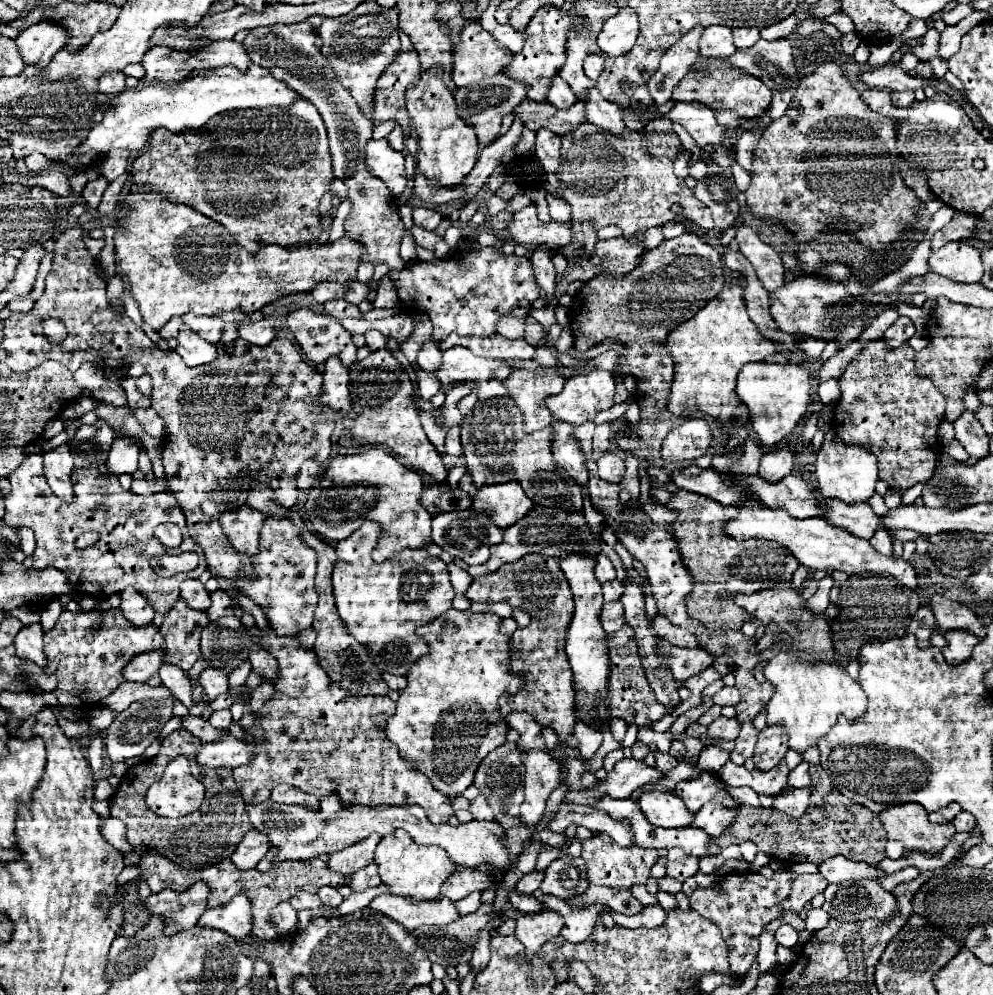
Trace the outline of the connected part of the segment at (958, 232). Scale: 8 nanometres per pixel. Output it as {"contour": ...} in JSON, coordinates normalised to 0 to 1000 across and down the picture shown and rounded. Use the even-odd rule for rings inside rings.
{"contour":[[[962,214],[962,218],[958,220],[956,226],[952,226],[950,230],[946,230],[940,238],[938,238],[938,248],[940,250],[946,250],[950,248],[952,244],[956,242],[970,242],[970,240],[976,240],[978,234],[982,230],[982,218],[980,216],[974,216],[974,214]]]}

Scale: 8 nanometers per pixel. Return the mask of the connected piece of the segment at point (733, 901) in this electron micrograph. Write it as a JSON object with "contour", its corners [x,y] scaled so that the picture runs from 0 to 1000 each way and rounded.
{"contour":[[[782,873],[776,883],[766,877],[736,877],[726,881],[718,891],[702,891],[694,902],[696,912],[717,925],[725,934],[732,954],[734,954],[734,970],[740,980],[750,980],[762,962],[766,932],[782,924],[789,914],[791,916],[807,916],[817,902],[829,897],[833,885],[827,877],[821,879],[803,879],[797,873]]]}

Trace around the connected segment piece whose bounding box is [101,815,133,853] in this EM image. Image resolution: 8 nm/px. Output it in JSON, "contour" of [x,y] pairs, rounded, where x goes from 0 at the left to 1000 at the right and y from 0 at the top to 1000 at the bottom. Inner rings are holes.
{"contour":[[[110,819],[110,821],[102,821],[102,837],[104,837],[106,843],[110,843],[110,847],[112,847],[118,855],[128,857],[128,855],[134,853],[134,851],[130,849],[128,841],[126,841],[126,829],[124,829],[124,825],[120,825],[120,823],[112,821],[112,819]]]}

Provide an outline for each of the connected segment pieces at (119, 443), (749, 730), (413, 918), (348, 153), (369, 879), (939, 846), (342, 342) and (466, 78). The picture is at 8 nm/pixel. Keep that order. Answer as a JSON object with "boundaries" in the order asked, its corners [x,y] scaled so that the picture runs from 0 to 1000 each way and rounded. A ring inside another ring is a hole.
{"boundaries":[[[[122,439],[114,443],[114,449],[110,453],[108,469],[112,477],[122,477],[122,475],[134,475],[138,471],[140,463],[140,447],[132,439]]],[[[748,727],[744,741],[740,743],[740,751],[734,759],[734,765],[748,769],[752,763],[756,763],[758,753],[760,753],[760,745],[762,745],[762,733],[756,727]]],[[[394,897],[378,902],[372,908],[372,914],[386,918],[388,922],[406,930],[408,934],[418,934],[422,930],[450,930],[462,922],[458,908],[452,904],[412,906]]],[[[311,23],[271,25],[255,29],[247,37],[245,47],[257,65],[269,67],[275,77],[285,79],[323,114],[331,136],[335,174],[349,186],[351,200],[355,202],[355,212],[347,222],[347,232],[353,236],[353,240],[366,244],[370,250],[364,262],[390,264],[392,270],[406,270],[408,262],[402,256],[402,244],[408,228],[400,214],[400,198],[384,180],[374,176],[368,166],[368,144],[374,140],[374,122],[362,112],[351,91],[337,79],[335,69],[317,47],[317,39],[319,31]]],[[[374,867],[374,869],[370,869],[368,873],[355,877],[355,879],[351,881],[351,889],[353,889],[355,893],[360,893],[360,895],[368,895],[368,893],[372,893],[372,891],[384,889],[384,883],[382,883],[382,879],[380,879],[380,867]]],[[[923,807],[899,809],[885,817],[893,841],[907,845],[911,855],[944,859],[958,845],[964,833],[958,827],[938,827],[934,815]]],[[[310,310],[300,311],[289,320],[289,328],[309,363],[319,367],[327,365],[333,357],[339,357],[349,369],[358,363],[360,349],[337,319]]],[[[470,23],[464,31],[464,43],[456,47],[456,81],[460,87],[484,83],[490,77],[507,73],[517,53],[482,23]]]]}

